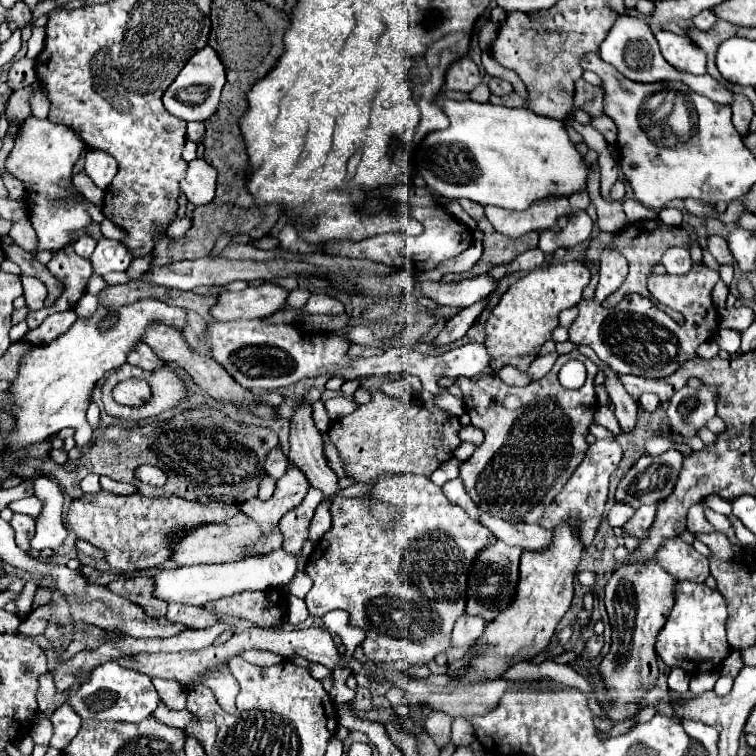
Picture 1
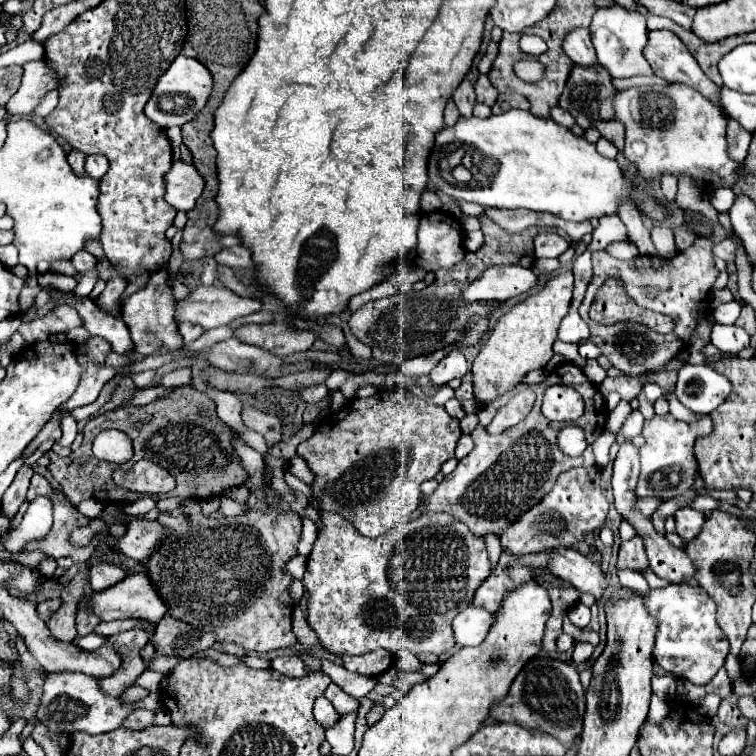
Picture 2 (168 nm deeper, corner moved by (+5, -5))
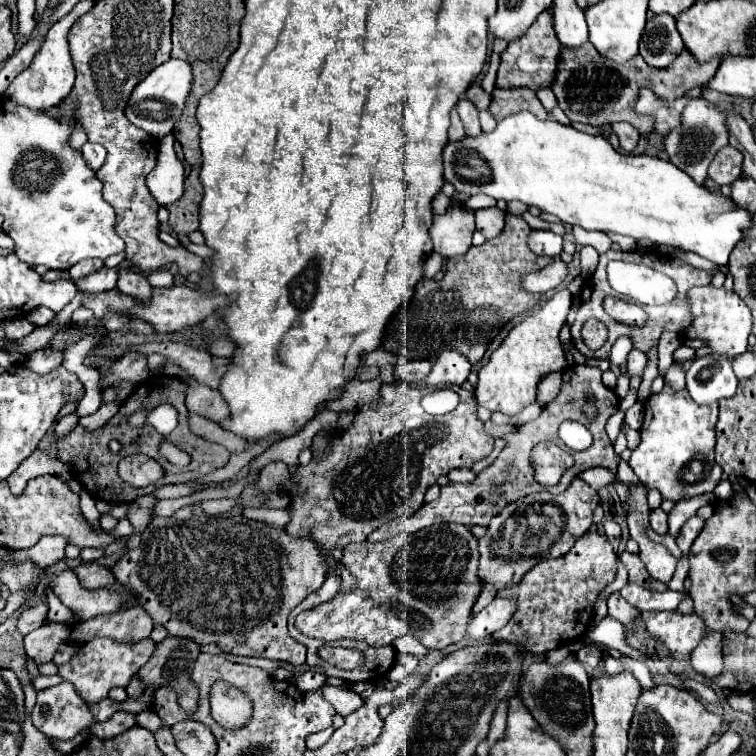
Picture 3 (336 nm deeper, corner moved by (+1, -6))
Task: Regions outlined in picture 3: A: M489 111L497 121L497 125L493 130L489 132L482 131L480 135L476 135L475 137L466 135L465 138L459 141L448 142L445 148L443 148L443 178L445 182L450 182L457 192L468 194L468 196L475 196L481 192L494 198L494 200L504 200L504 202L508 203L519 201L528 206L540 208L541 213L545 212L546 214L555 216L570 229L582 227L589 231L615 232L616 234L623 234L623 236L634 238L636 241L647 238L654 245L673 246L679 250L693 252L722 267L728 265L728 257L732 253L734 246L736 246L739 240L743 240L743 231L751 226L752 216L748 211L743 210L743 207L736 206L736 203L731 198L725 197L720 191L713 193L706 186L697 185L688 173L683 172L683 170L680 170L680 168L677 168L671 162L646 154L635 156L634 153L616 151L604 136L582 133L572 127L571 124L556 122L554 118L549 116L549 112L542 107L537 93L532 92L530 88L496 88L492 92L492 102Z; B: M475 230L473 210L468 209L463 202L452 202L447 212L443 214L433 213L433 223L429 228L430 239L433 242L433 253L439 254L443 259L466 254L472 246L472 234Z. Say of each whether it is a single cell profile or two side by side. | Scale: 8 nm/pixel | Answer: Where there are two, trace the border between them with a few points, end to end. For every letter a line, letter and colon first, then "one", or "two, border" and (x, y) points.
A: two, border (549, 116), (542, 119), (533, 113), (521, 110), (497, 121)
B: one

